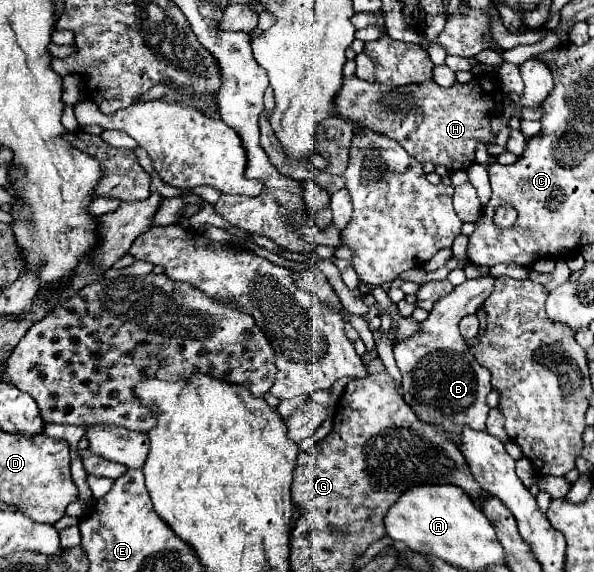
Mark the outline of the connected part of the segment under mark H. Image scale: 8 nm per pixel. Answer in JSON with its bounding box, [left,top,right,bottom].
[335,73,503,171]

